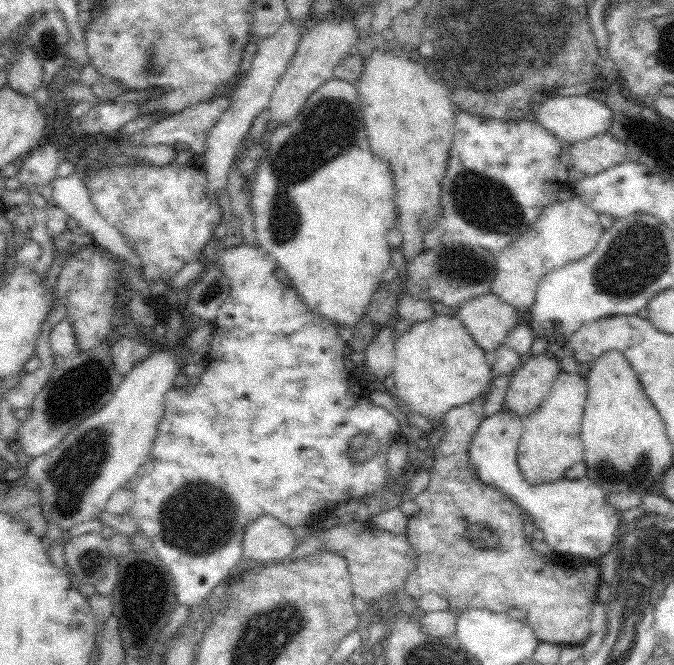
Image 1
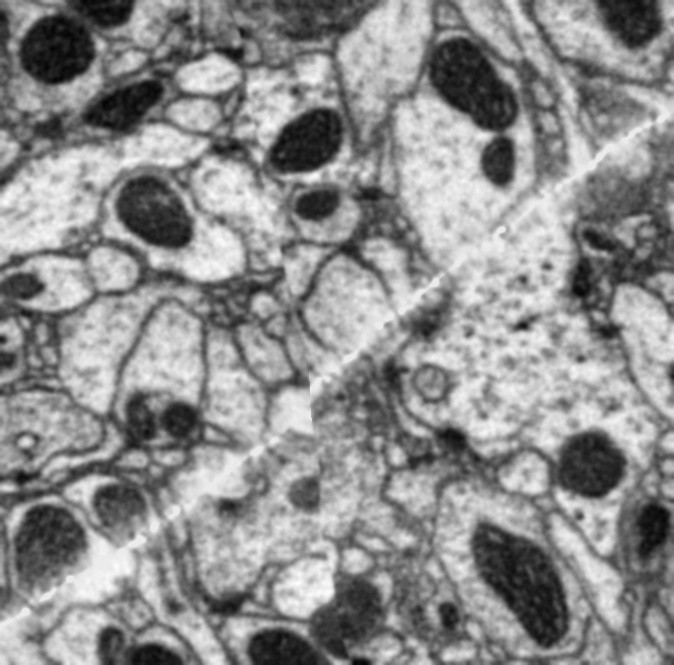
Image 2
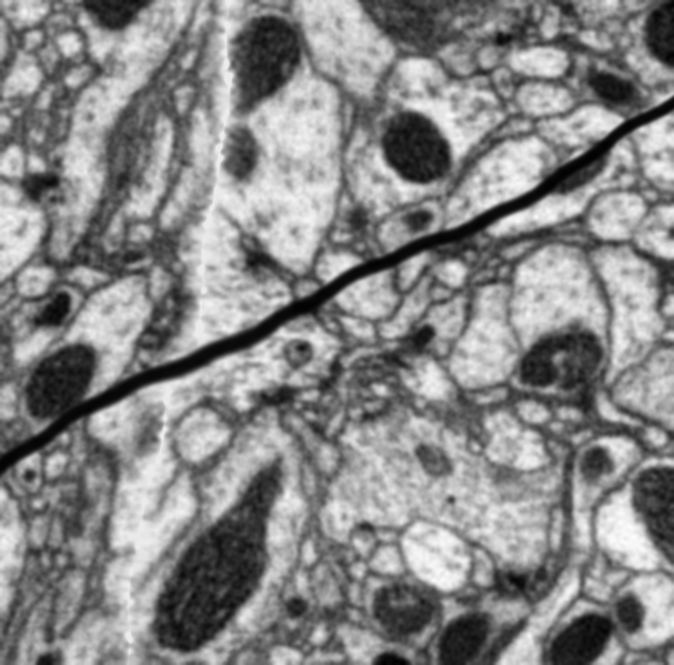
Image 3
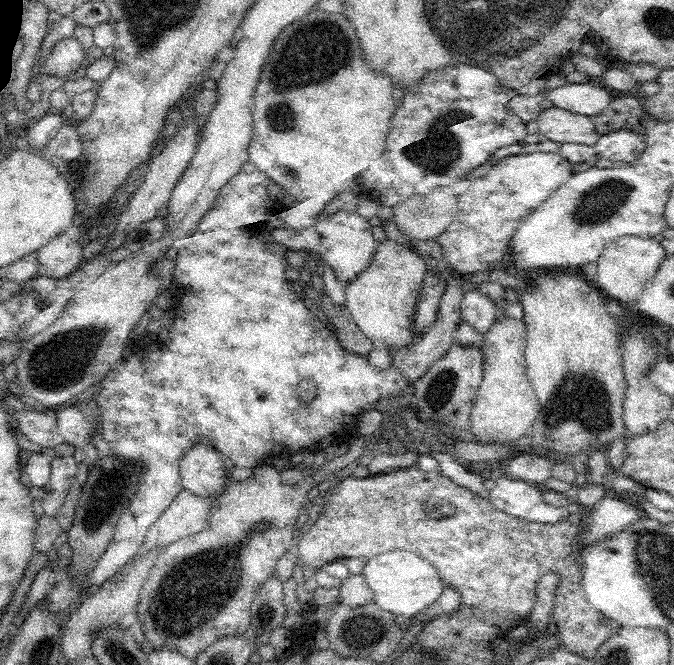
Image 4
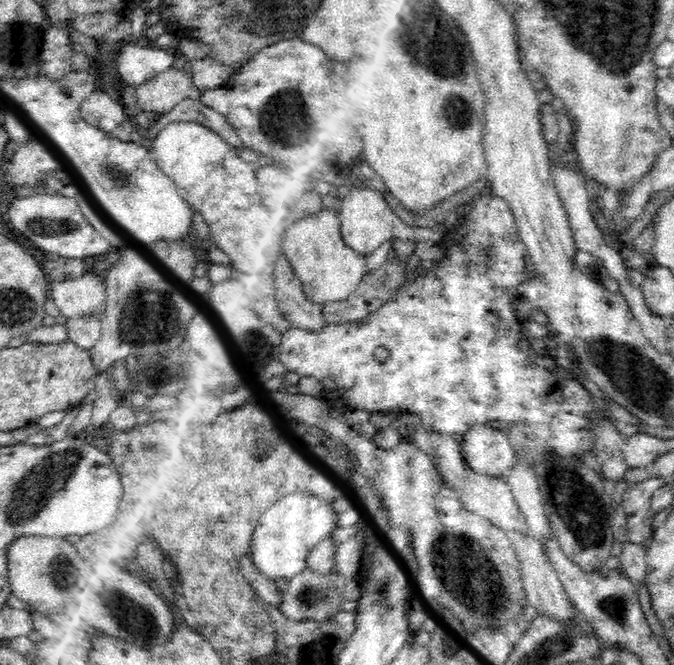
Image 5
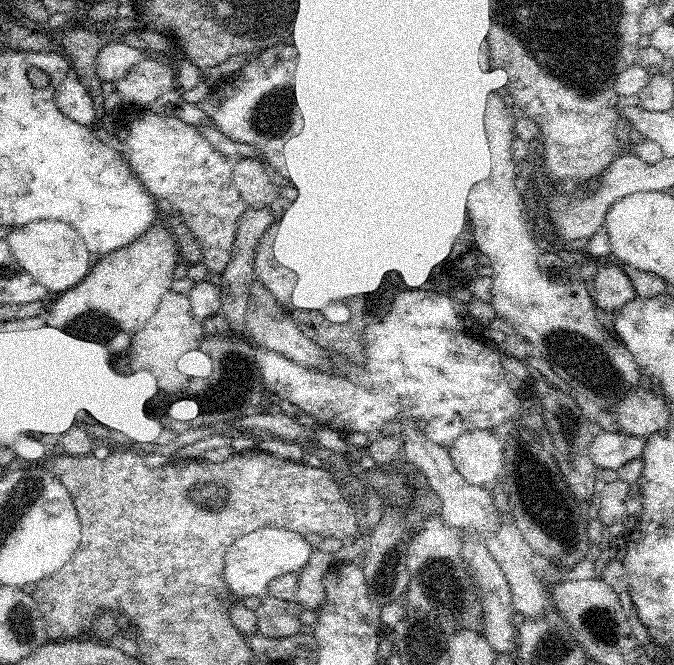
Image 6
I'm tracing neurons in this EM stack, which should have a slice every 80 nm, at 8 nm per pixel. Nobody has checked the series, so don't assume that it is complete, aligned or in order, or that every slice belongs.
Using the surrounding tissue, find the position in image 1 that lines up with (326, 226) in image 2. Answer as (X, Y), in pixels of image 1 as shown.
(457, 283)

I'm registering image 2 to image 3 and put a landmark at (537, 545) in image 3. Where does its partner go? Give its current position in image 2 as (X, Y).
(204, 572)

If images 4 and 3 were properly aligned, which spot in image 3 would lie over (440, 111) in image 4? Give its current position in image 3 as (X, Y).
(391, 111)

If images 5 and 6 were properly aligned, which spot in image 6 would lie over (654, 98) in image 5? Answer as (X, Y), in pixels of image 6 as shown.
(619, 120)

